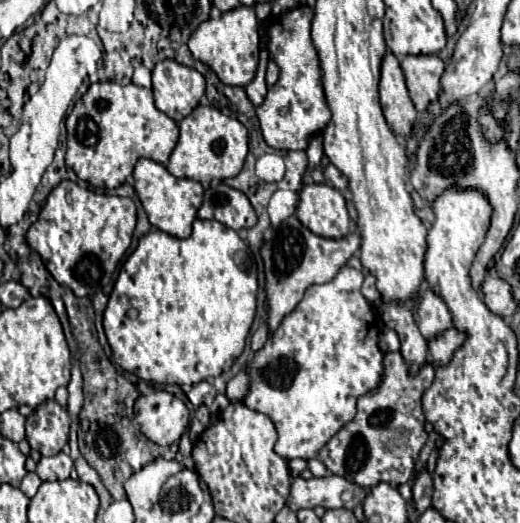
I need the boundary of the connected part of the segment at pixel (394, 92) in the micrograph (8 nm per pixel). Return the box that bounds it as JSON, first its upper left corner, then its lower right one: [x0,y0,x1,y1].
[380,51,418,137]

